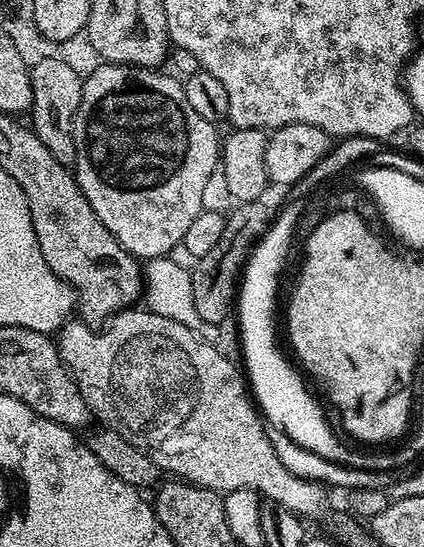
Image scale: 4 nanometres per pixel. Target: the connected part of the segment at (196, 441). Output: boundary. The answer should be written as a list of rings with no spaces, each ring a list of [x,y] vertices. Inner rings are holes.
[[[127,308],[119,310],[113,318],[109,319],[101,328],[95,328],[91,323],[81,320],[71,320],[62,327],[56,338],[56,345],[62,363],[70,369],[70,374],[74,378],[74,382],[80,388],[80,396],[88,404],[91,415],[95,419],[98,418],[103,427],[120,432],[120,436],[124,436],[124,440],[128,440],[132,444],[136,444],[136,448],[140,448],[144,452],[148,452],[156,460],[156,464],[163,471],[171,470],[171,475],[177,476],[179,479],[187,482],[193,482],[195,486],[206,486],[209,490],[225,492],[227,490],[239,490],[240,488],[248,488],[249,490],[257,490],[263,499],[276,504],[284,504],[284,508],[288,508],[291,512],[298,515],[303,520],[311,520],[310,518],[318,518],[326,510],[326,493],[327,487],[321,482],[310,482],[308,479],[301,479],[300,476],[294,476],[292,472],[277,459],[276,452],[273,451],[272,444],[269,443],[266,435],[266,426],[260,417],[259,411],[256,409],[255,403],[252,401],[251,391],[248,389],[247,379],[244,377],[243,371],[234,367],[234,362],[230,358],[225,358],[216,347],[210,342],[202,339],[203,335],[197,330],[189,330],[184,324],[176,324],[176,320],[168,320],[168,316],[160,316],[154,314],[151,310],[145,308]]]

